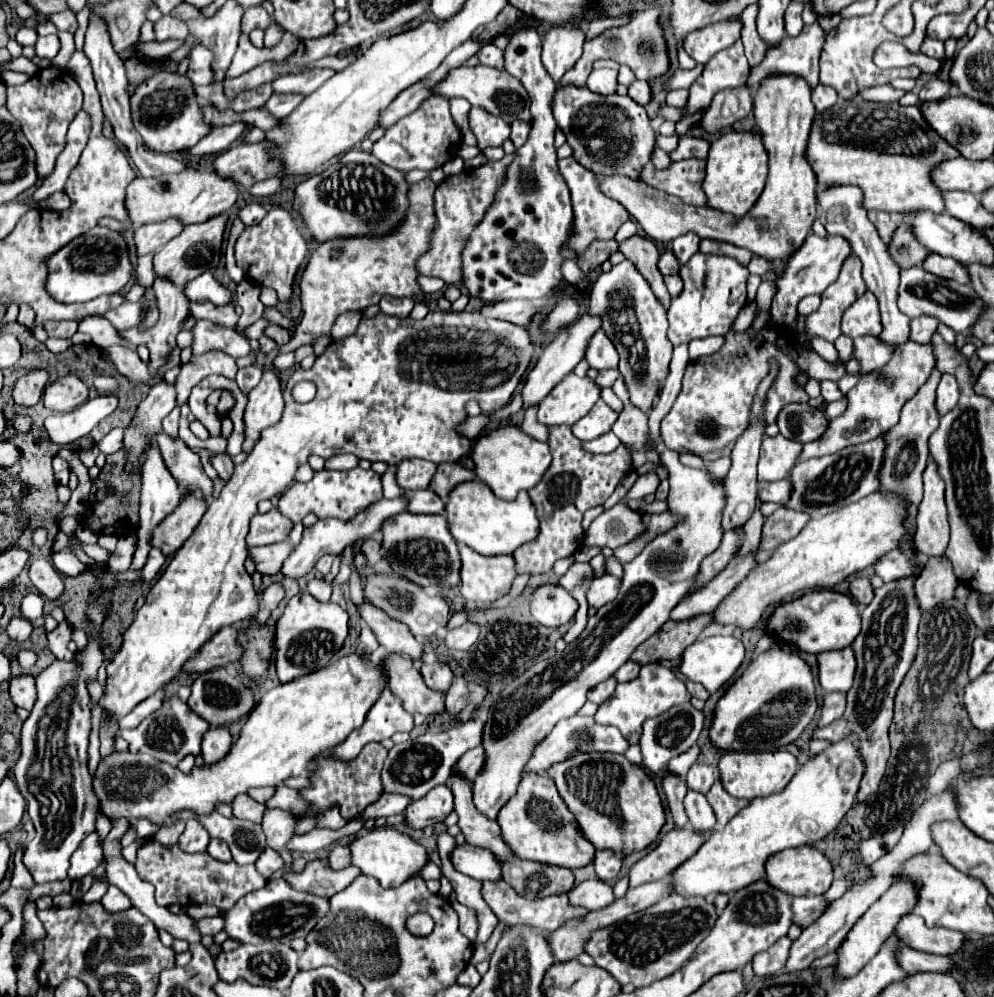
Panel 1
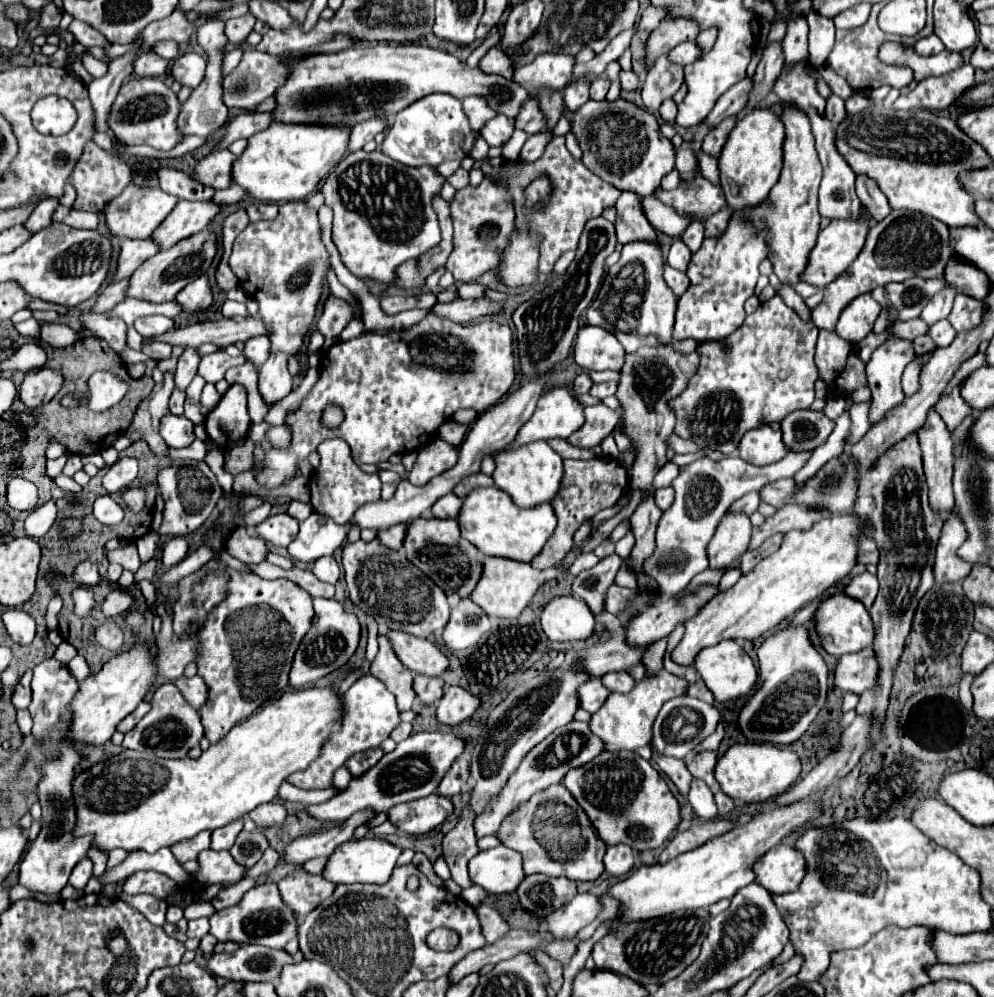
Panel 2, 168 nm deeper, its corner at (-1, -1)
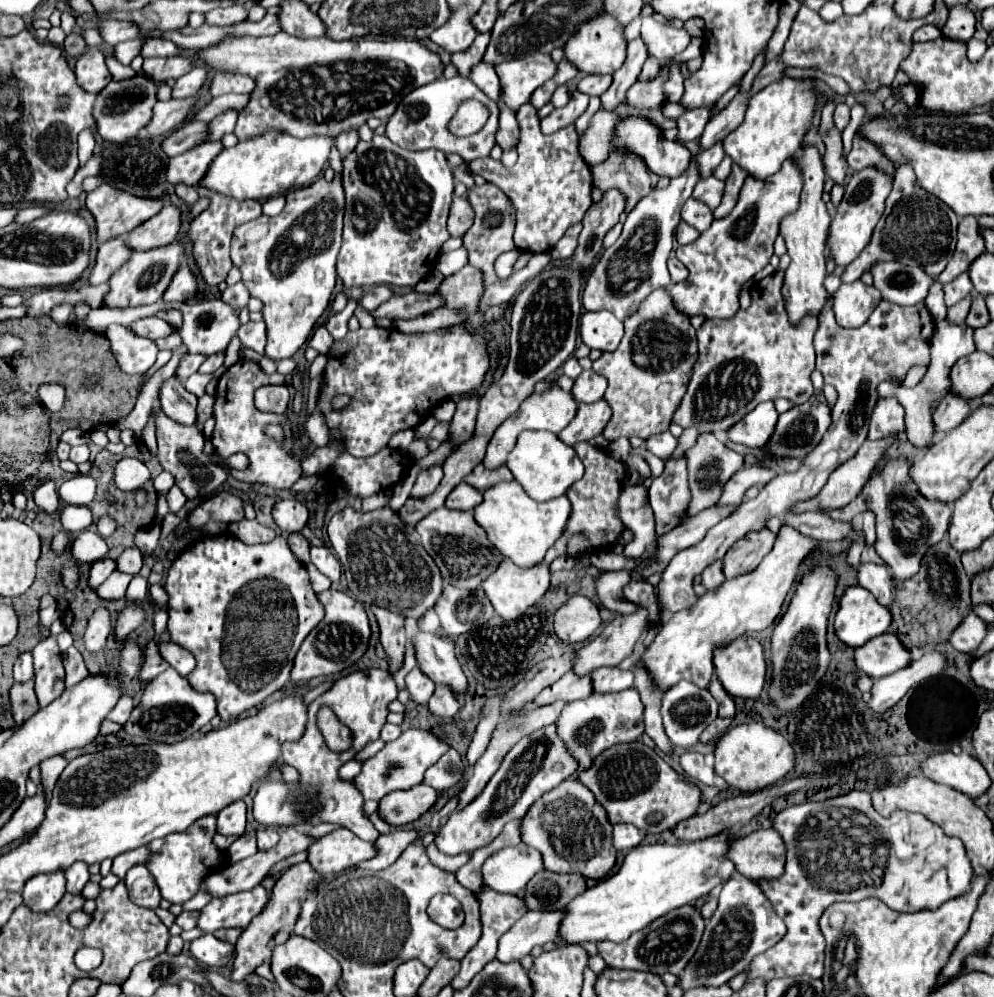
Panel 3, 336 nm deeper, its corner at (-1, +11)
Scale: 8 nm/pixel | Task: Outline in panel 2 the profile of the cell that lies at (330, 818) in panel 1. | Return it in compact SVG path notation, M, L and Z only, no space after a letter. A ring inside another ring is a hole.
M416 733L406 741L398 743L392 753L386 753L374 769L368 769L358 779L352 779L346 791L336 795L334 799L322 805L310 805L308 811L312 817L322 821L346 821L356 811L372 809L374 813L388 811L398 803L408 803L414 799L422 799L436 791L436 785L442 781L444 773L450 765L462 755L466 739L456 737L452 733Z

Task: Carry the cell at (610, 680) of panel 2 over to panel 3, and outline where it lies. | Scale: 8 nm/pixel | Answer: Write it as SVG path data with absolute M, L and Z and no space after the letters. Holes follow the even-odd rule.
M604 667L604 669L596 669L596 673L592 673L594 693L622 691L622 689L632 687L632 681L634 681L632 671L622 671L620 667Z

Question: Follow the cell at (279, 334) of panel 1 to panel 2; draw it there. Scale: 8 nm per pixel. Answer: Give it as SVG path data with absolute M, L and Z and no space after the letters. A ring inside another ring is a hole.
M218 319L218 321L204 321L194 323L182 329L166 331L156 337L148 337L146 341L164 341L168 345L182 345L182 347L198 347L202 343L216 343L216 345L230 345L234 341L246 341L248 337L264 335L264 323L258 319L246 319L236 323L234 319Z

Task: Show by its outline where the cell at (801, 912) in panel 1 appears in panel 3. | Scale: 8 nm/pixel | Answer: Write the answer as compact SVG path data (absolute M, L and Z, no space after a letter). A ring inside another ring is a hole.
M850 791L842 797L826 799L820 803L808 801L802 805L786 807L776 815L772 827L782 835L788 847L786 869L782 877L772 881L758 881L758 885L766 893L774 911L784 919L788 931L780 943L768 949L768 953L762 953L756 957L756 961L752 961L748 977L762 977L764 981L786 975L822 977L826 943L820 933L818 919L832 903L876 897L894 911L916 913L920 909L936 909L952 897L962 897L972 885L972 863L968 861L964 843L960 839L948 837L936 823L918 813L896 811L892 817L880 817L866 791Z

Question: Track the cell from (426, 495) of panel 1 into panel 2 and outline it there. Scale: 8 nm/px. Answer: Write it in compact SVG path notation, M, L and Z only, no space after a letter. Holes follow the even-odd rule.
M448 493L432 507L432 515L438 519L456 519L460 515L462 503L464 501L460 497L456 497L454 493Z

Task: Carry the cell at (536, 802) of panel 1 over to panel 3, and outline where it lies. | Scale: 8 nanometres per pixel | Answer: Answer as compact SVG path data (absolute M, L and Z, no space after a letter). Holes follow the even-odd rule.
M568 779L556 789L544 793L544 797L540 797L540 801L536 801L536 805L532 805L532 809L528 809L528 813L520 819L520 837L526 845L542 853L544 869L554 873L580 873L586 879L600 879L612 869L612 865L616 863L616 849L612 847L612 825L608 823L608 817L606 823L596 821L596 817L592 815L594 805L596 799L584 785L580 781Z

